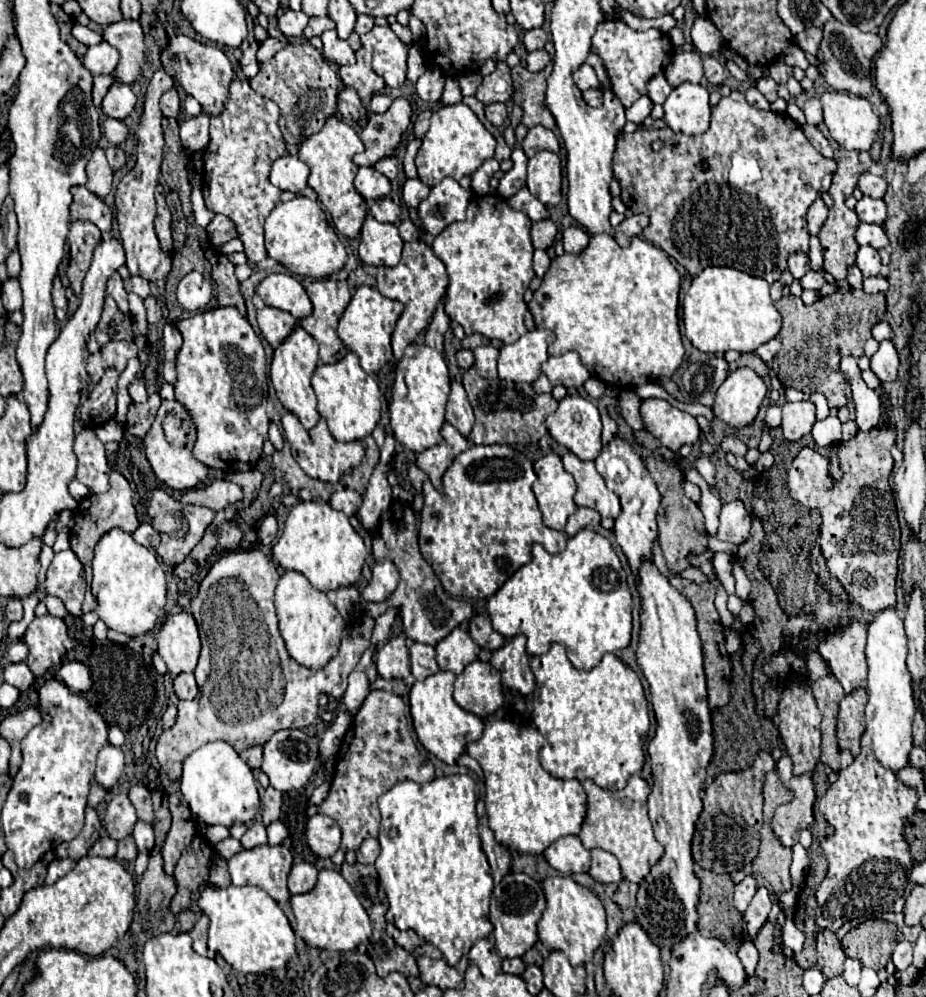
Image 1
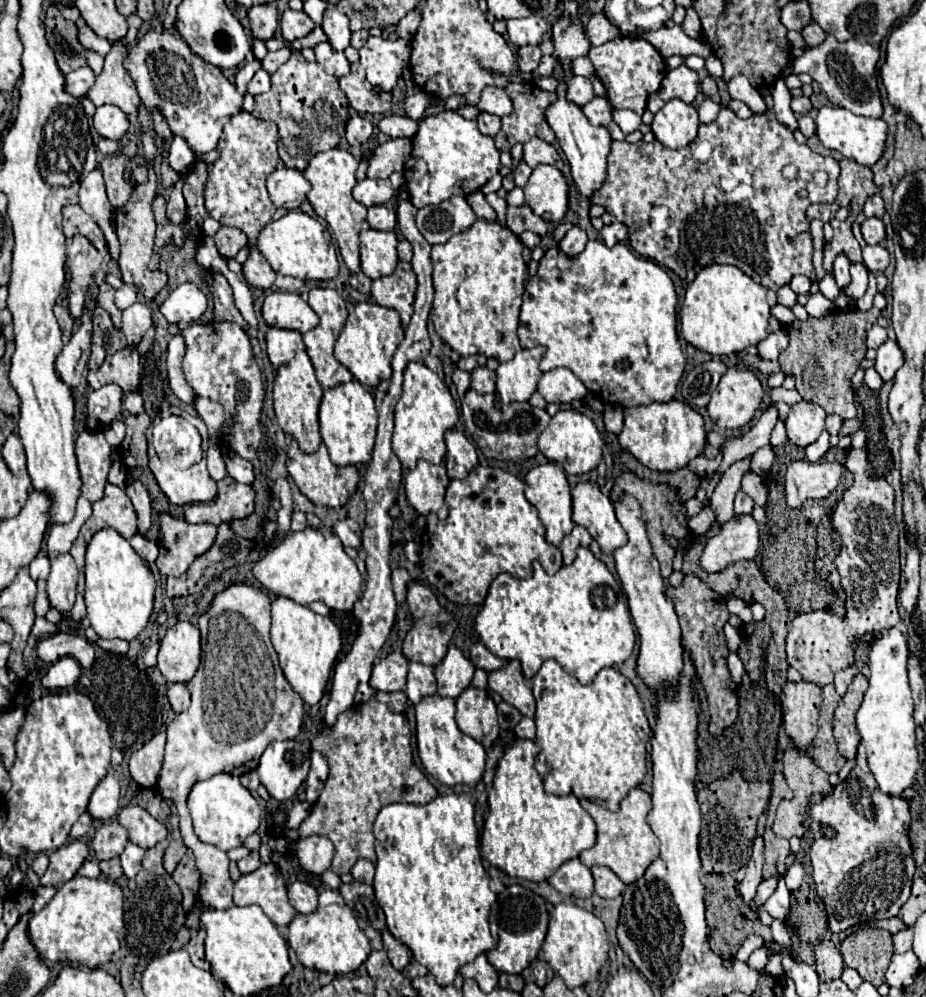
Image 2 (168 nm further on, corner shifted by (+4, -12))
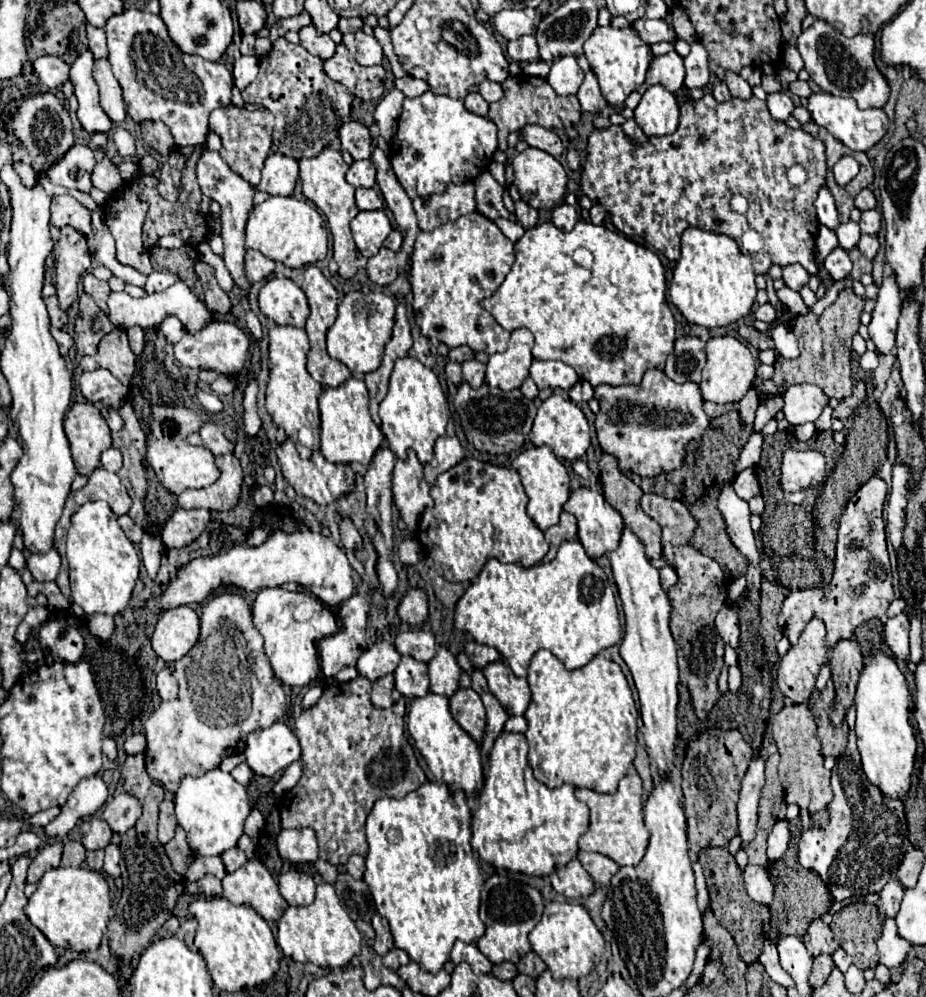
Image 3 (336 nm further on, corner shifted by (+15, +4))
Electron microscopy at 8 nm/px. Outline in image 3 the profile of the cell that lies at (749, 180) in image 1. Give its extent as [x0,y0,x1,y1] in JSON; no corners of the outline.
[581,94,825,274]

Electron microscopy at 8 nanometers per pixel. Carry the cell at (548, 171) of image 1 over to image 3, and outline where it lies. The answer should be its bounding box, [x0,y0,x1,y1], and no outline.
[513,148,567,208]

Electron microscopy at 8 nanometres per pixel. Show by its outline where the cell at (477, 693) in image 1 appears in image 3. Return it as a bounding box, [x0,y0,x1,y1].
[449,688,487,744]

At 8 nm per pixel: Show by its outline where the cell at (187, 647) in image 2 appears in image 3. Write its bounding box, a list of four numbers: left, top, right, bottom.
[151,606,199,662]

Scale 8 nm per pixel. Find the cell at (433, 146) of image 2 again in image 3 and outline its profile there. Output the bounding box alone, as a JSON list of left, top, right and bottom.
[389,90,497,200]

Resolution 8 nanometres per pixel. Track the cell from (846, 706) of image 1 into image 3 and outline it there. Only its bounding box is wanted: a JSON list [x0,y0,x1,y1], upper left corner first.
[829,638,863,726]

